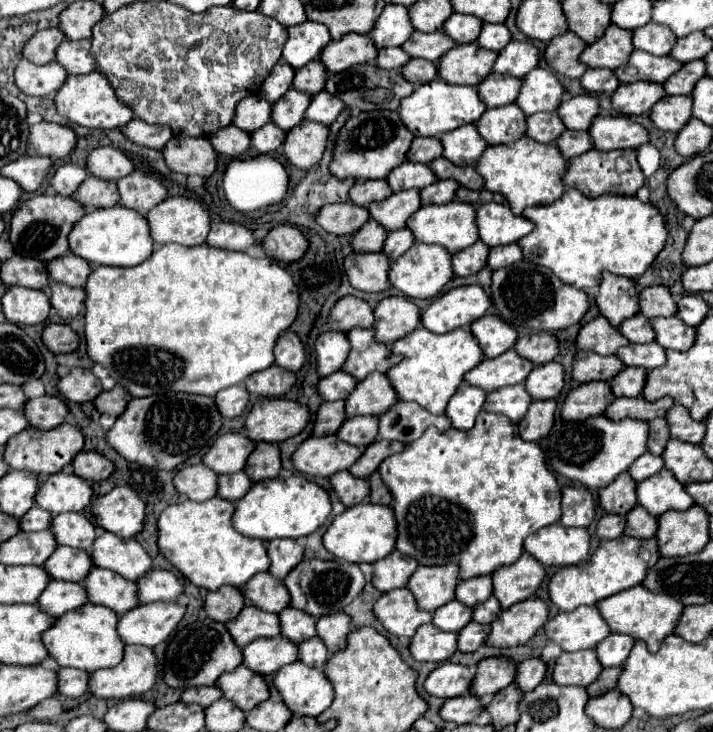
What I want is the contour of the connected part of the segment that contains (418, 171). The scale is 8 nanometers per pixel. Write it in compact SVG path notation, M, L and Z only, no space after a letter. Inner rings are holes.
M404 162L400 166L396 166L386 182L390 184L392 192L400 192L400 190L408 190L408 188L416 188L422 190L426 186L430 186L432 182L436 182L436 176L432 174L432 170L424 164L414 164L414 162Z

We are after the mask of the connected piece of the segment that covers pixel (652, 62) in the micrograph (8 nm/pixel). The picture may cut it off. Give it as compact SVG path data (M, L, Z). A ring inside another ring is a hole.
M634 50L630 54L630 60L626 66L616 68L616 78L622 82L658 82L662 84L666 78L670 78L682 64L678 60L672 60L670 56L652 56L648 52Z

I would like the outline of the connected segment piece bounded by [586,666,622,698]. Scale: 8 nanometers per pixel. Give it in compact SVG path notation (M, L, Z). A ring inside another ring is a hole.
M618 666L618 668L604 668L604 670L600 672L600 676L586 688L588 696L590 696L590 698L592 698L592 696L600 696L600 694L606 694L608 690L616 688L616 680L618 680L620 672L622 672L620 666Z

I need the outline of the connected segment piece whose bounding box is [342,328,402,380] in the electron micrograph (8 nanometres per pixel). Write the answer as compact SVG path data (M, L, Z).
M354 328L348 332L350 354L346 364L342 364L342 372L350 372L356 380L364 380L370 372L386 372L396 366L402 358L392 354L384 344L374 340L372 328Z

